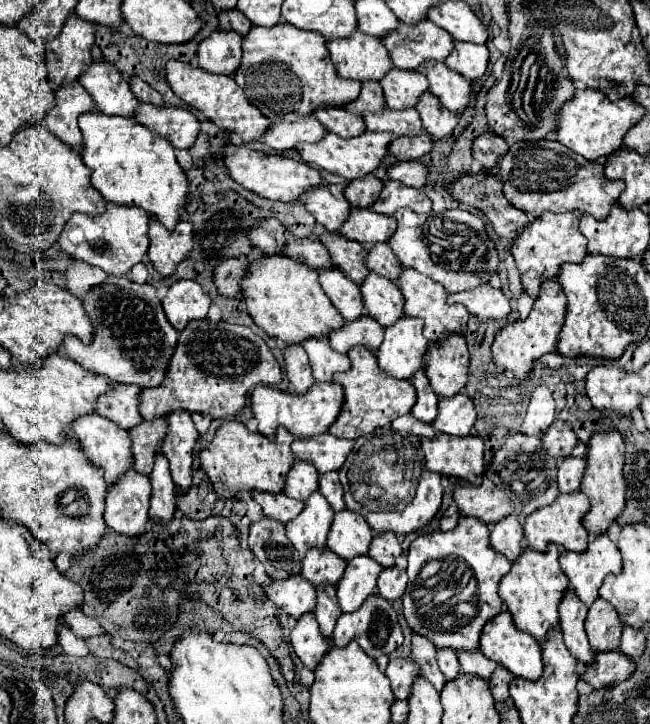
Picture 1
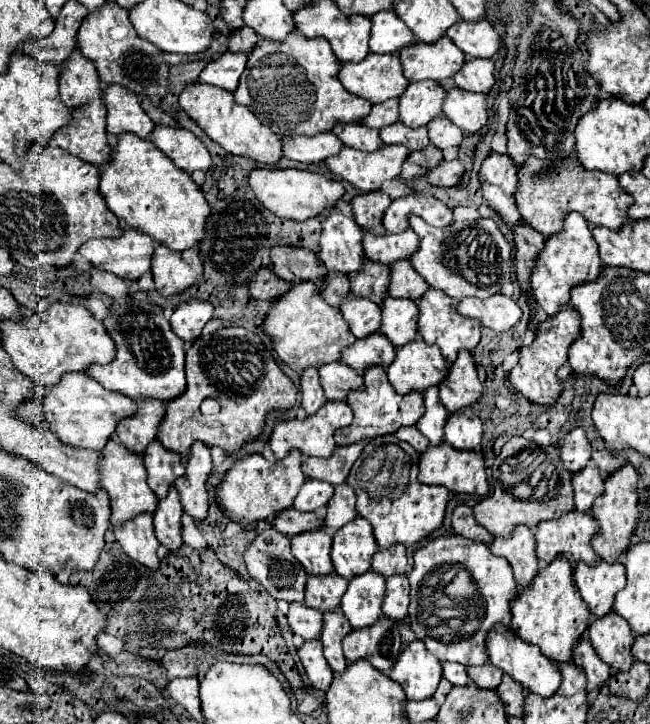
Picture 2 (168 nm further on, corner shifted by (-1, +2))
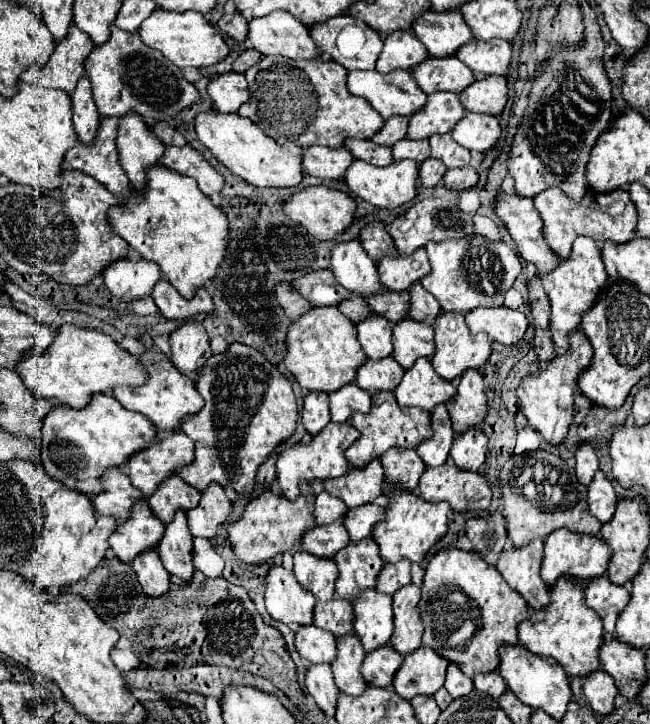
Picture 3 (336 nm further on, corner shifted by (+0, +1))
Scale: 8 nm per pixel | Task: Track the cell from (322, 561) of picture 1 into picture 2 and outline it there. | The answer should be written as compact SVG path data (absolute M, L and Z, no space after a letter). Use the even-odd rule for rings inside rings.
M337 574L309 578L307 590L305 590L305 604L321 612L335 610L339 608L345 590L347 590L347 580Z

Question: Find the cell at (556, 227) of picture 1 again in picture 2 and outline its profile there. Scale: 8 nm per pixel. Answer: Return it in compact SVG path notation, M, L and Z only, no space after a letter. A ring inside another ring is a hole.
M571 212L565 218L565 228L559 234L553 234L547 238L543 252L539 254L535 262L535 270L531 274L531 288L535 302L545 310L545 314L551 318L553 314L559 314L561 306L569 304L569 290L575 286L581 286L585 282L595 282L603 270L601 258L597 254L597 242L591 234L591 228L587 220Z

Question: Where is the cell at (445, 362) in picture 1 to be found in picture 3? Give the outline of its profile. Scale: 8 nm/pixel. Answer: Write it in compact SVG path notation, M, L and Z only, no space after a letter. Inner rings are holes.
M476 369L462 373L458 383L458 393L446 403L456 433L466 431L472 425L480 425L486 417L486 393L482 385L482 375Z

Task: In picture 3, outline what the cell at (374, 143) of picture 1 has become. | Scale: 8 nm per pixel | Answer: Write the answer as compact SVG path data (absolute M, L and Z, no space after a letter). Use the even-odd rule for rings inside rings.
M354 159L352 165L344 173L344 183L356 193L356 197L362 197L374 207L382 209L394 209L402 203L408 203L416 195L416 177L418 177L418 163L412 159L394 161L386 167L372 167L370 163L362 159Z

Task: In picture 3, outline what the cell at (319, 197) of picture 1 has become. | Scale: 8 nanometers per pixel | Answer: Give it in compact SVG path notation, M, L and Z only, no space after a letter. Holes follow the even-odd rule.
M358 239L334 245L330 253L330 269L342 287L356 291L362 297L382 289L376 263L368 257Z

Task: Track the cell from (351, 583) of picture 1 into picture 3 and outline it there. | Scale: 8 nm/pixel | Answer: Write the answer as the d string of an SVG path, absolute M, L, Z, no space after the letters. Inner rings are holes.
M364 589L354 601L354 633L364 645L364 651L372 651L384 643L388 643L392 635L392 597L386 593L378 593L376 589Z

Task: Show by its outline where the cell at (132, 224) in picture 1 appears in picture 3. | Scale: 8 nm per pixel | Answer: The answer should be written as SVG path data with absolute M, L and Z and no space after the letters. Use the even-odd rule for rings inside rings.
M118 259L104 267L104 285L122 301L150 295L156 281L162 277L160 267L146 259Z

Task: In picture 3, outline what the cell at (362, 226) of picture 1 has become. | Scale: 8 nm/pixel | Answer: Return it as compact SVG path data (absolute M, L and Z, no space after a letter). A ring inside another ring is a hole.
M420 247L408 255L384 255L378 261L378 275L384 287L392 291L406 291L430 271L426 251Z

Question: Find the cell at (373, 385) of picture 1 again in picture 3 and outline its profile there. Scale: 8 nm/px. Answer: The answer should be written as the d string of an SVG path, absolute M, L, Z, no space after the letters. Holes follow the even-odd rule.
M378 391L372 395L372 409L368 413L352 413L350 423L360 431L360 437L344 451L352 467L364 467L368 461L378 459L388 447L416 447L422 439L430 437L430 413L418 407L406 407L406 411L396 403L392 391Z

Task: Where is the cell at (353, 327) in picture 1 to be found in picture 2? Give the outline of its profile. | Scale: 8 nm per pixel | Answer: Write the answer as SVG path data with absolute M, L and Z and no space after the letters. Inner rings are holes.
M373 334L345 348L341 362L351 366L353 370L363 372L369 366L387 368L389 362L393 362L393 358L395 358L395 346L383 334Z

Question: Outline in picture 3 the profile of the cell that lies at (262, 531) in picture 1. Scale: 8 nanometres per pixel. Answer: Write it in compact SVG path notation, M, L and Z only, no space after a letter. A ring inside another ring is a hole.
M270 565L264 577L264 597L272 619L298 625L312 623L312 607L316 605L316 597L308 595L308 591L300 587L294 571L284 565Z

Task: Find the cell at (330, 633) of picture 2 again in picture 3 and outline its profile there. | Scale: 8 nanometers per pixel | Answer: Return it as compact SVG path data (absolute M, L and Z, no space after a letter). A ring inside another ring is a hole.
M356 635L336 637L336 659L332 661L332 673L338 689L348 695L362 695L366 681L360 675L360 659L364 659L364 647Z

